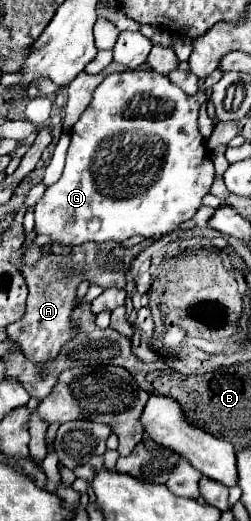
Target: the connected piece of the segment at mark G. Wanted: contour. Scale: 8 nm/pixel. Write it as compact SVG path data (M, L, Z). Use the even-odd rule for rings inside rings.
M127 70L127 72L113 72L109 74L93 92L93 100L87 106L87 110L83 112L83 116L79 118L79 122L73 126L71 130L71 146L67 152L67 162L65 162L65 170L63 176L59 178L57 184L49 186L43 194L43 198L37 202L35 206L35 230L37 234L47 234L51 236L51 240L61 242L63 246L77 246L83 242L123 242L131 236L145 236L145 238L155 238L161 234L169 234L171 230L175 230L181 222L191 220L193 214L201 208L201 198L205 194L209 194L209 188L213 184L213 160L211 154L207 152L207 148L203 146L203 136L197 128L197 118L199 118L199 108L205 102L205 94L197 92L195 96L187 96L183 94L183 90L179 90L175 84L169 82L167 76L157 74L155 70Z

